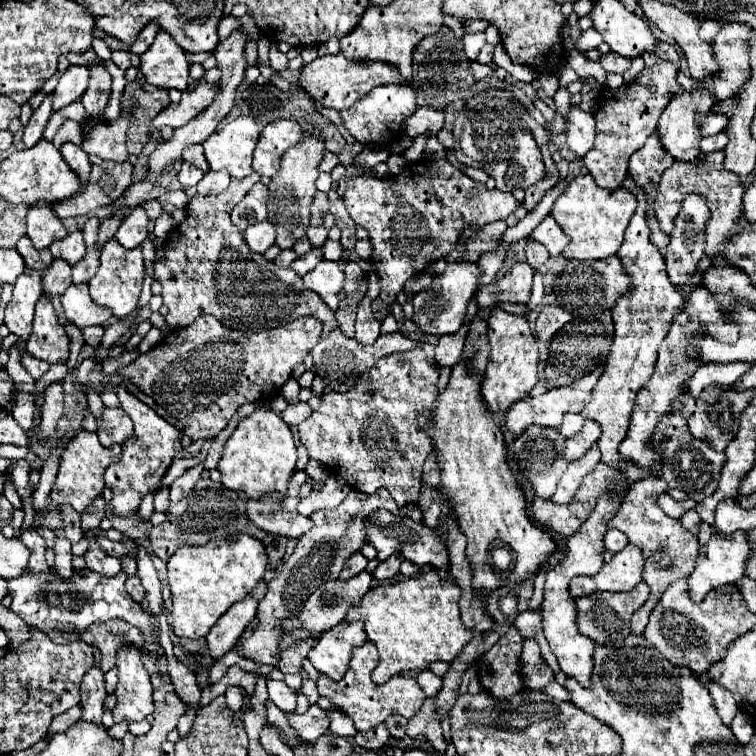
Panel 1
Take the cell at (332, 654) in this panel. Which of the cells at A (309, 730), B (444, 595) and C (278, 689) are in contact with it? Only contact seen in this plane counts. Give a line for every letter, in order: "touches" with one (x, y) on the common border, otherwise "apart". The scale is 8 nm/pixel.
A: apart
B: touches (362, 624)
C: apart

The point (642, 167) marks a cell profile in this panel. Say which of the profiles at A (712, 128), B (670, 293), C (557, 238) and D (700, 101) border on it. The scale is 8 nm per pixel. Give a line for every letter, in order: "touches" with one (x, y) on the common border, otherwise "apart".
A: apart
B: touches (639, 187)
C: apart
D: touches (664, 147)

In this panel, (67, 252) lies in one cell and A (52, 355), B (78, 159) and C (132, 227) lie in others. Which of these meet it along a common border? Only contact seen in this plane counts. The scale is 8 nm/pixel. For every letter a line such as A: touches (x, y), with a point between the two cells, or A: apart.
A: apart
B: apart
C: apart

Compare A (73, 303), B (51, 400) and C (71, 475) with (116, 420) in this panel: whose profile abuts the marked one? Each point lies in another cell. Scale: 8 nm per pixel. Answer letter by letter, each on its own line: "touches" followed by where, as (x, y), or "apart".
A: apart
B: apart
C: touches (103, 444)

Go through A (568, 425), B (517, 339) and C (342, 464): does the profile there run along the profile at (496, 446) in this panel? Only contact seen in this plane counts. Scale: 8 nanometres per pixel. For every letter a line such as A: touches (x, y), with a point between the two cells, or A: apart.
A: apart
B: touches (479, 389)
C: touches (431, 437)

